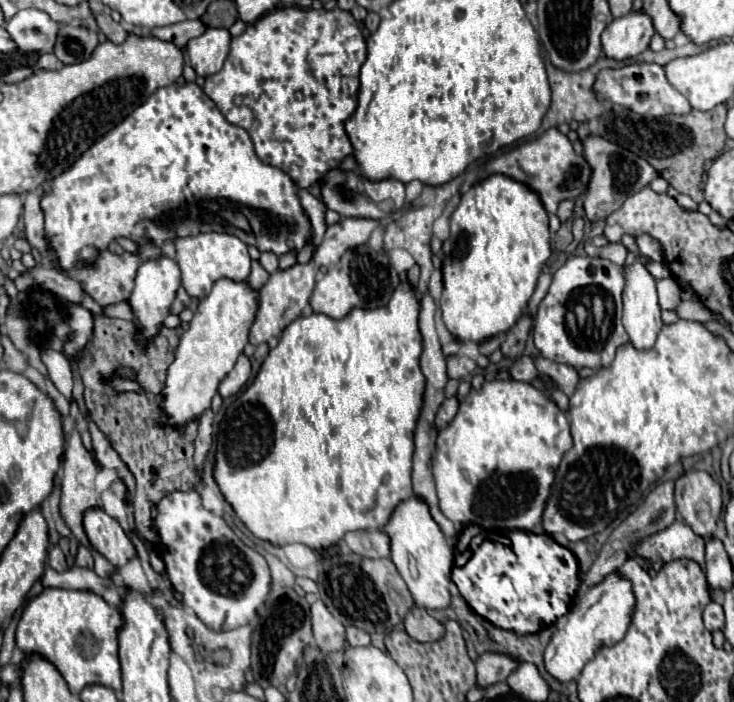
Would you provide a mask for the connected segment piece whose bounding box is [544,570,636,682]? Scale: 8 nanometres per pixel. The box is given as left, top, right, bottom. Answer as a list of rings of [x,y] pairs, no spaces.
[[[618,570],[610,572],[600,584],[588,588],[584,592],[580,606],[568,612],[562,624],[556,626],[552,640],[544,650],[544,666],[550,672],[550,676],[556,678],[558,682],[576,680],[586,662],[590,662],[602,646],[614,646],[626,636],[632,624],[634,608],[636,608],[636,594],[632,582]]]

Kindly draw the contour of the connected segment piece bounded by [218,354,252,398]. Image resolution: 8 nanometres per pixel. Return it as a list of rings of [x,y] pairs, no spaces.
[[[242,354],[242,356],[238,358],[236,366],[228,372],[228,376],[226,376],[226,378],[222,380],[222,384],[220,384],[220,390],[218,390],[218,392],[222,394],[222,398],[228,398],[228,396],[237,394],[246,385],[251,373],[251,362]]]

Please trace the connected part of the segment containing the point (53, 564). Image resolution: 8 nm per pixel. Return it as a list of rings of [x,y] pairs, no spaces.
[[[52,546],[50,548],[50,560],[48,560],[50,568],[54,568],[56,572],[64,572],[68,568],[68,562],[66,562],[66,556],[62,554],[62,550],[58,546]]]

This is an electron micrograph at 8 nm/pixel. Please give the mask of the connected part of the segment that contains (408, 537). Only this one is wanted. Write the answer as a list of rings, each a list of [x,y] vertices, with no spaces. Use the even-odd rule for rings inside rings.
[[[416,494],[400,502],[390,520],[380,528],[390,538],[390,560],[404,578],[414,604],[424,610],[444,610],[450,606],[450,584],[454,566],[454,546],[448,544],[440,526],[430,514],[428,504]]]

